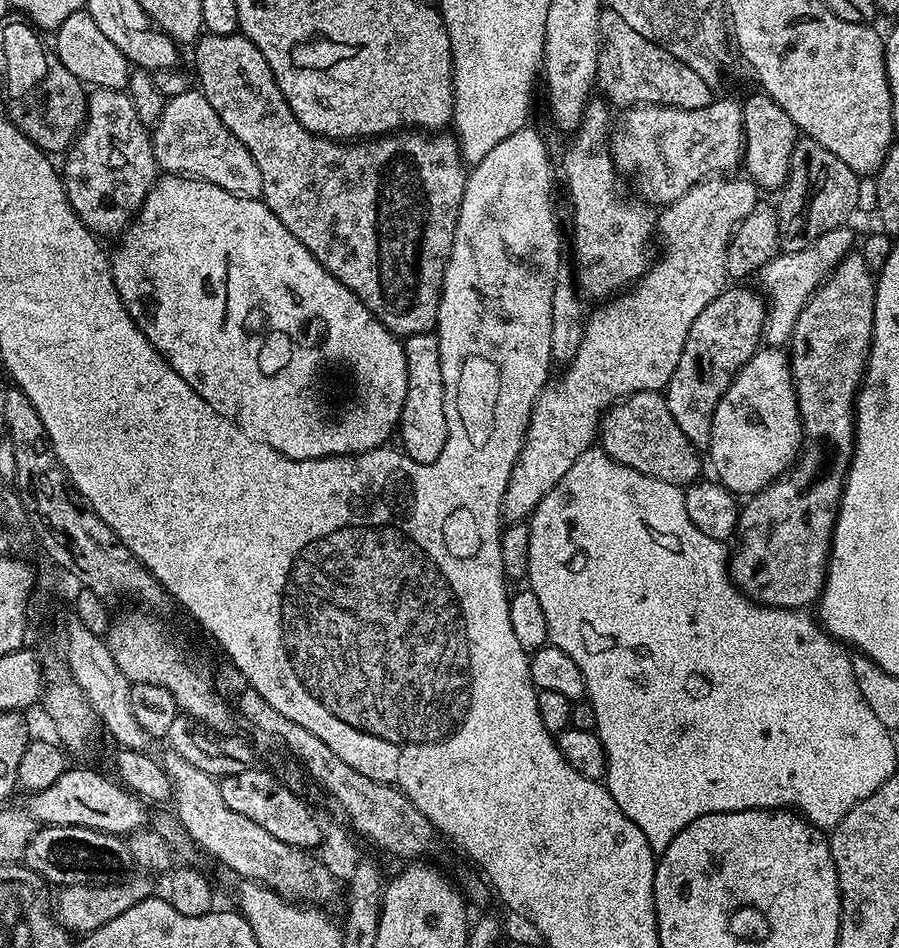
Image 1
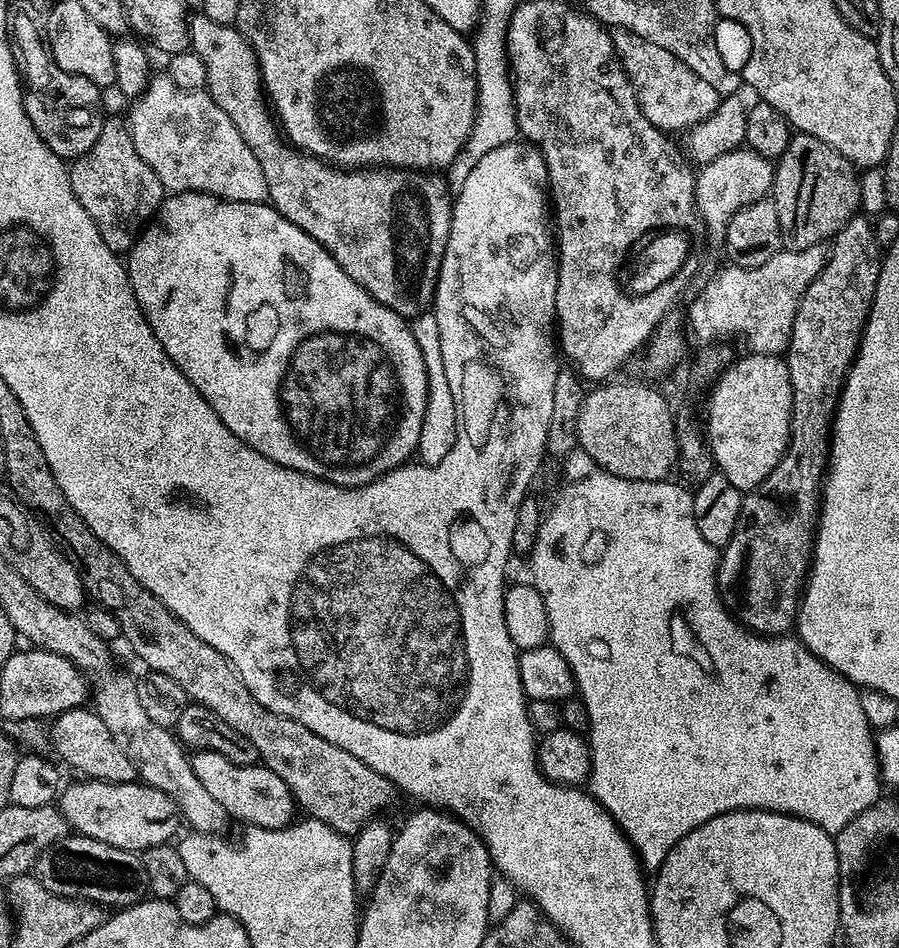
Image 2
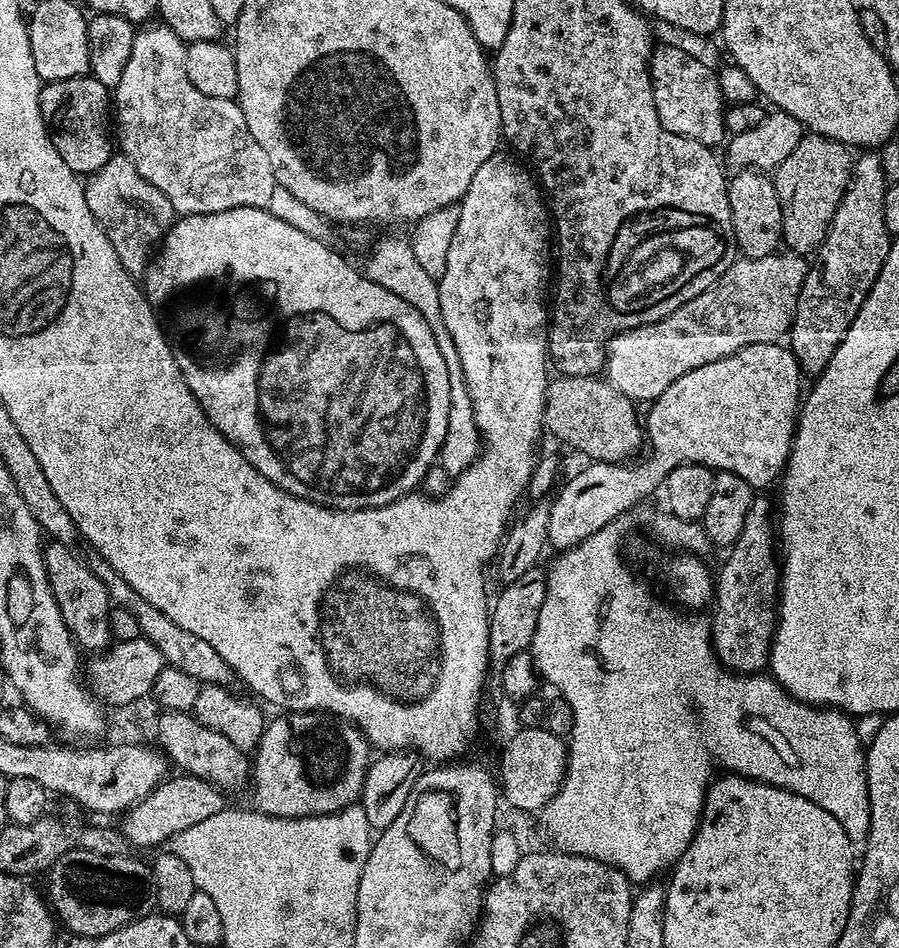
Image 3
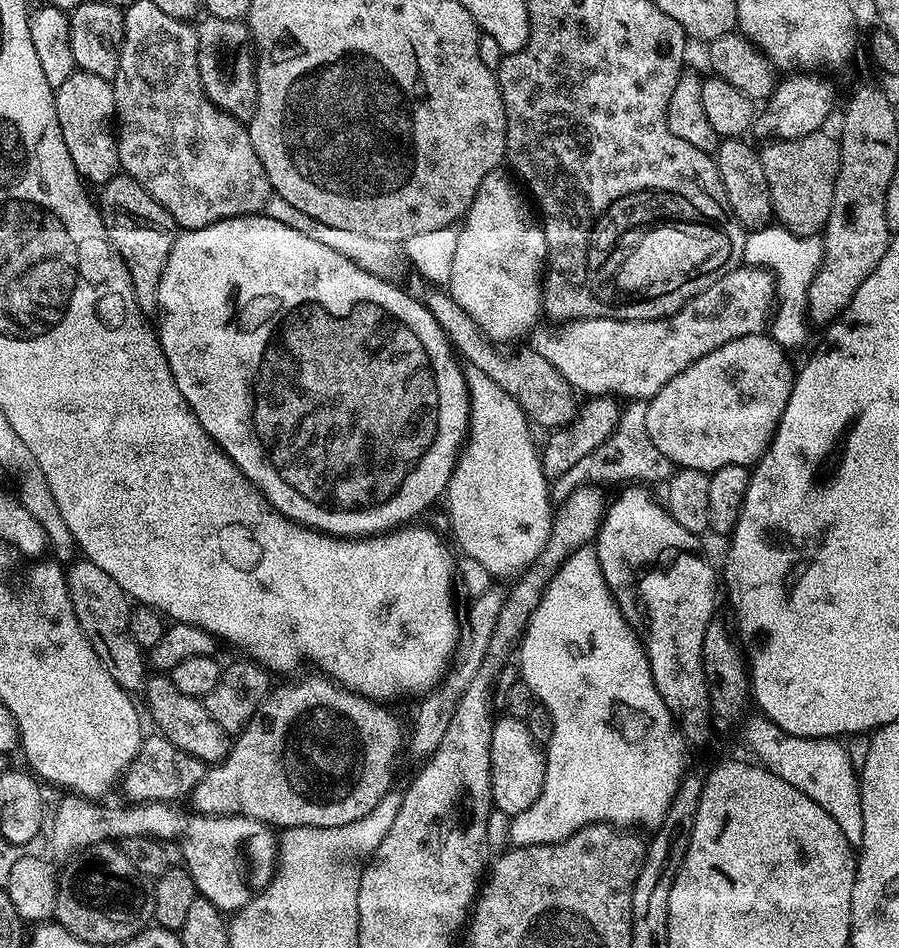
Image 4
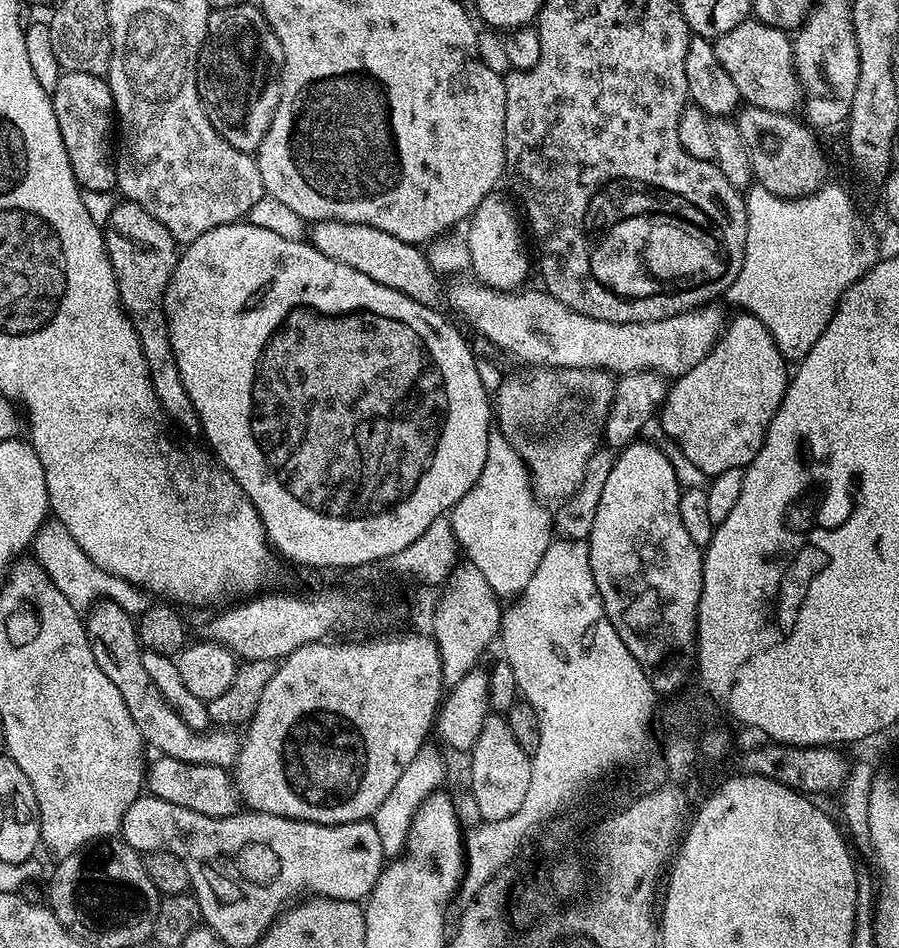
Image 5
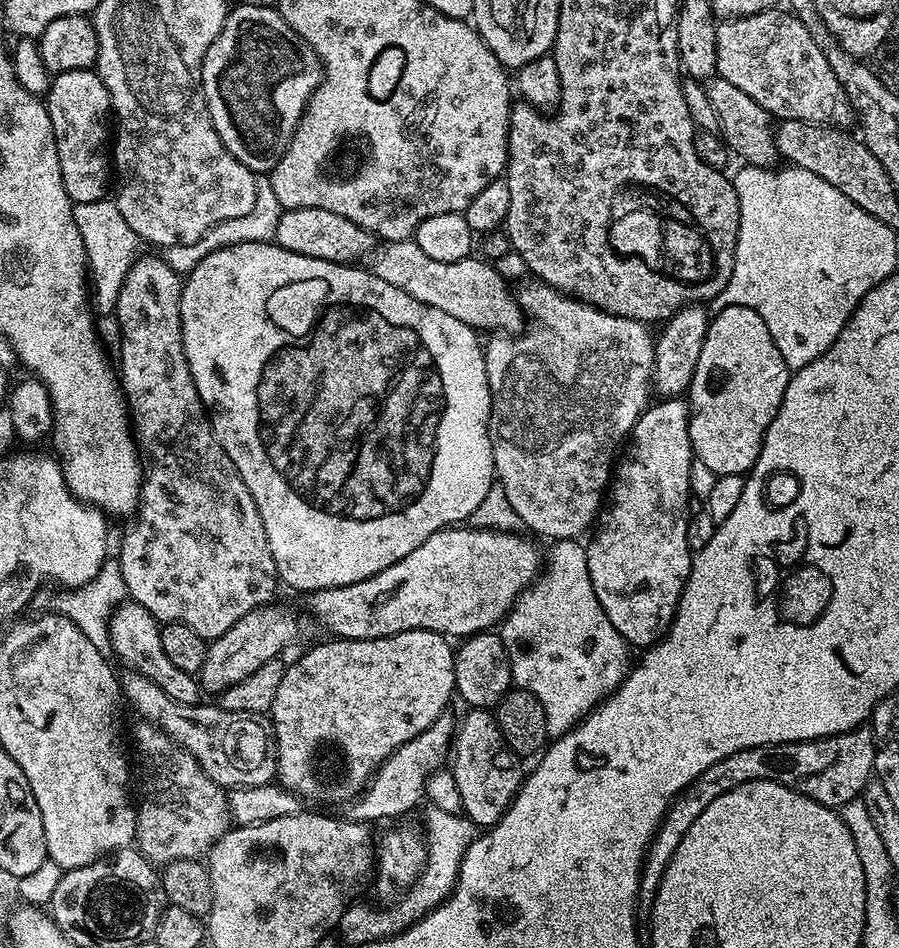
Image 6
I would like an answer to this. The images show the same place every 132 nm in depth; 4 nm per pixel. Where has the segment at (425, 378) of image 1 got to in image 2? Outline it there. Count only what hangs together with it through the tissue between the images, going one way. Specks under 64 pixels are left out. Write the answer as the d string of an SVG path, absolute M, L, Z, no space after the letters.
M425 310L415 317L410 324L414 334L414 342L418 342L418 350L422 350L422 362L428 375L428 398L426 414L422 418L422 434L418 438L416 456L419 463L429 466L442 462L456 441L458 414L454 406L454 394L450 391L450 382L446 382L446 366L442 366L442 338L438 334L438 322L435 311Z

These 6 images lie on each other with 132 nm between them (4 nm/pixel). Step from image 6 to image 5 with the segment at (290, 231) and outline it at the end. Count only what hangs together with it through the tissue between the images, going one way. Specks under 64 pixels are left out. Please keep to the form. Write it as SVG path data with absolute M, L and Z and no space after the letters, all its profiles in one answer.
M318 220L311 225L310 243L326 254L326 258L334 258L334 262L342 262L342 266L350 266L350 270L358 270L374 278L374 282L382 282L382 286L390 286L427 308L435 309L436 303L442 300L441 279L428 261L425 249L402 242L402 238L386 234L386 230L374 230L374 226L354 222Z

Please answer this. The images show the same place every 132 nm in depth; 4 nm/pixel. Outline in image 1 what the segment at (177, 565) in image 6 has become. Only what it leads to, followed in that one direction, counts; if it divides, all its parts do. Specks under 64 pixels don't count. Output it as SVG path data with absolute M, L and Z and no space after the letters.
M98 88L89 95L84 127L63 160L62 179L70 206L97 238L119 237L158 179L149 129L134 114L127 91Z

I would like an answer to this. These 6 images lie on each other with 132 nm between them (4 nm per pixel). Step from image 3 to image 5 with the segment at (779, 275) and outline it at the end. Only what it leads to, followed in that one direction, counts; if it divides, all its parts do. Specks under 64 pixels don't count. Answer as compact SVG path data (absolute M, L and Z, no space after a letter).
M475 278L453 279L452 285L447 285L446 300L452 303L452 308L477 332L485 336L496 348L525 360L528 366L543 366L546 368L603 368L605 372L623 374L625 372L658 372L665 378L684 376L720 339L721 332L726 327L726 315L719 308L719 303L704 304L700 308L692 308L670 318L662 318L645 324L615 324L598 318L590 318L586 314L578 314L570 310L558 298L554 298L547 290L540 292L524 292L513 290L503 292L497 288L487 288Z

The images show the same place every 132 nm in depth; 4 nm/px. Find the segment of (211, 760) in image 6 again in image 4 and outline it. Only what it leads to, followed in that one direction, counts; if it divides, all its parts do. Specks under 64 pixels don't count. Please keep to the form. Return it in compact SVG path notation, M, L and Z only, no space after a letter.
M79 558L72 565L67 565L68 597L74 606L74 614L78 618L78 626L86 634L90 646L94 646L94 654L106 666L110 678L118 682L126 690L143 689L146 684L146 656L136 645L128 629L130 597L127 592L98 566L87 558Z

